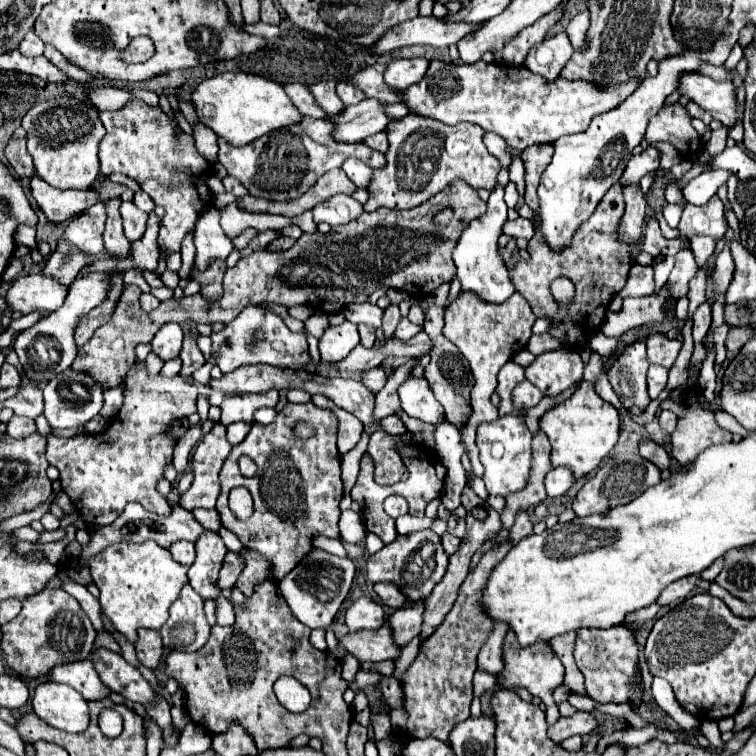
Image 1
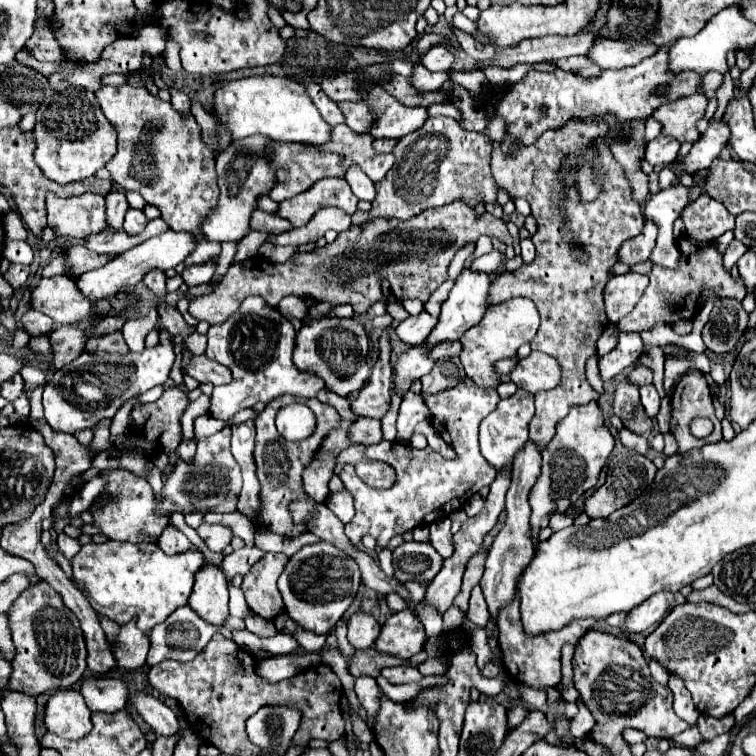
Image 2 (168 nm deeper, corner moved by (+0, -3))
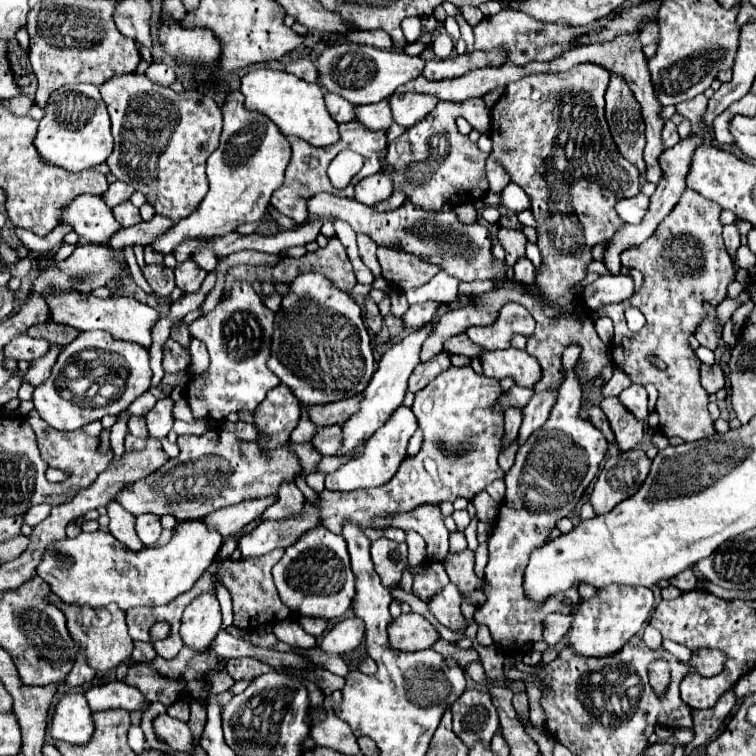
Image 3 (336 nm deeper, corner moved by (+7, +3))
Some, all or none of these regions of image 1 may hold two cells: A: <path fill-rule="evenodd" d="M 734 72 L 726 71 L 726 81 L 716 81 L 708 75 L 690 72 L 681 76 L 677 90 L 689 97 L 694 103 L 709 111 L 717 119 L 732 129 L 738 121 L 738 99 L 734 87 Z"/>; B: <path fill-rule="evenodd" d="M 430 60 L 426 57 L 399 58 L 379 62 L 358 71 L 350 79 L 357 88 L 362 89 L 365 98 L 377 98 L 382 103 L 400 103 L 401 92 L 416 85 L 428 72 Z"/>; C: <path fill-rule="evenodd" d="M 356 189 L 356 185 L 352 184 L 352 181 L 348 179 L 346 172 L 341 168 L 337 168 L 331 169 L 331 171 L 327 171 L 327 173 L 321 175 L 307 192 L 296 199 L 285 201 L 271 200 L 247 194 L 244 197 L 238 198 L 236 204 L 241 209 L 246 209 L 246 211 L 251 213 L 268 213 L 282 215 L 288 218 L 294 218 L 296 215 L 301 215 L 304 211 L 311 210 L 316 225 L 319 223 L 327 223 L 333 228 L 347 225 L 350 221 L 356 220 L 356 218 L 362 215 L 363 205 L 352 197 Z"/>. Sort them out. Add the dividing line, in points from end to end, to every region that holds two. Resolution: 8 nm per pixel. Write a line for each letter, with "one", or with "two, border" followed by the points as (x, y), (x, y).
A: one
B: two, border (388, 61), (383, 78), (391, 86), (401, 91)
C: two, border (351, 196), (338, 193), (318, 202), (311, 210)

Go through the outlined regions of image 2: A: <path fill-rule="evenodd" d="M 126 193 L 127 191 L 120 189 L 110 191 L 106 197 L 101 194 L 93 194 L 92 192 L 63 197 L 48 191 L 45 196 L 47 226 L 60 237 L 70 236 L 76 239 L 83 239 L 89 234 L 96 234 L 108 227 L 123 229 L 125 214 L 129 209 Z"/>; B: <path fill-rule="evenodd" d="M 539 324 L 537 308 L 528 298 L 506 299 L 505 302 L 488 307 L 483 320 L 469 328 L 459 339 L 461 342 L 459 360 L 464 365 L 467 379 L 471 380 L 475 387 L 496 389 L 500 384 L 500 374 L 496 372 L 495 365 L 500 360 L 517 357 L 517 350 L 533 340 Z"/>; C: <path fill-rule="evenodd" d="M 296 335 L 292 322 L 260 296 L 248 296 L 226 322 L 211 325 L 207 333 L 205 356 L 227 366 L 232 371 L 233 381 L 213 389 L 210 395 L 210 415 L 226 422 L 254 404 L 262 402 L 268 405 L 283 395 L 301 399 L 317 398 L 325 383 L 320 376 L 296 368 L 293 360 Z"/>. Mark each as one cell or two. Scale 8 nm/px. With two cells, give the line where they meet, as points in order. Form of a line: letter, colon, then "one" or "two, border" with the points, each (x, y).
A: two, border (105, 197), (105, 222), (109, 226)
B: one
C: one

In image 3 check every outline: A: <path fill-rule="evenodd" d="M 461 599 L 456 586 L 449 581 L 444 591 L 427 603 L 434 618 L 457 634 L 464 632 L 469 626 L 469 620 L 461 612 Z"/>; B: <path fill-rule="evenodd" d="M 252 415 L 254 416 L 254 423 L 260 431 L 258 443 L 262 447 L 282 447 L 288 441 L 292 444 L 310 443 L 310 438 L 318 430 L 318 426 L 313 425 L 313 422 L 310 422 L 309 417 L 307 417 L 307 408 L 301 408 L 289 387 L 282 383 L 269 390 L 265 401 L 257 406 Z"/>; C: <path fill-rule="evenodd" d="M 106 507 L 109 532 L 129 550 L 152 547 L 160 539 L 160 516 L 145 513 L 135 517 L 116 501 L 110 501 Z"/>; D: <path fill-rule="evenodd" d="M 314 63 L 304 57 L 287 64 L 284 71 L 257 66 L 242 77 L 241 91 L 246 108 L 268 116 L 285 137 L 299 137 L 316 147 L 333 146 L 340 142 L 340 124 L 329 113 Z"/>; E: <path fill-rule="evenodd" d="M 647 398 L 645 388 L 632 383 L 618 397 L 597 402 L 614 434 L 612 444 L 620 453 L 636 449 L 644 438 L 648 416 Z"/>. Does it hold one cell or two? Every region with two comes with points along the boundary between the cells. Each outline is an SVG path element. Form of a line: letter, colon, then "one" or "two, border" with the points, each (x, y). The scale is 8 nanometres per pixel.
A: one
B: two, border (301, 408), (300, 418), (289, 435), (290, 440)
C: two, border (136, 517), (133, 523), (134, 530), (144, 546)
D: two, border (283, 71), (306, 81), (317, 83)
E: two, border (618, 397), (617, 400), (636, 419), (641, 419), (644, 422)

